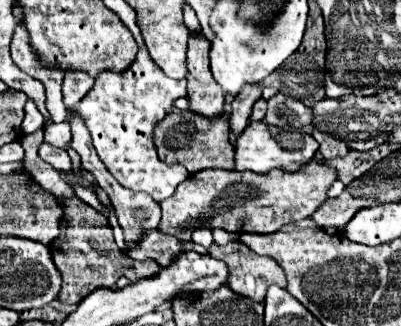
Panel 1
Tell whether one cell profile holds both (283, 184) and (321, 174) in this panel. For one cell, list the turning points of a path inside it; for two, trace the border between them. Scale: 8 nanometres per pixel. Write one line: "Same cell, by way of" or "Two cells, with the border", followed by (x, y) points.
Same cell, by way of (302, 186)

